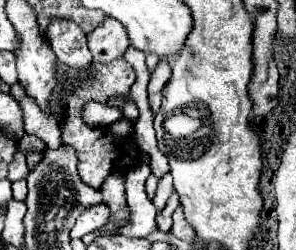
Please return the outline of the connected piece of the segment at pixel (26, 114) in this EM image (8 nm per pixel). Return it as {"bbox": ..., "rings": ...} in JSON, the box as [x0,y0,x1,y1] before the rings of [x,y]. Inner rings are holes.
{"bbox":[19,97,60,149],"rings":[[[31,97],[19,101],[23,114],[24,129],[36,137],[40,137],[50,149],[60,147],[60,127],[54,115],[44,115]]]}

